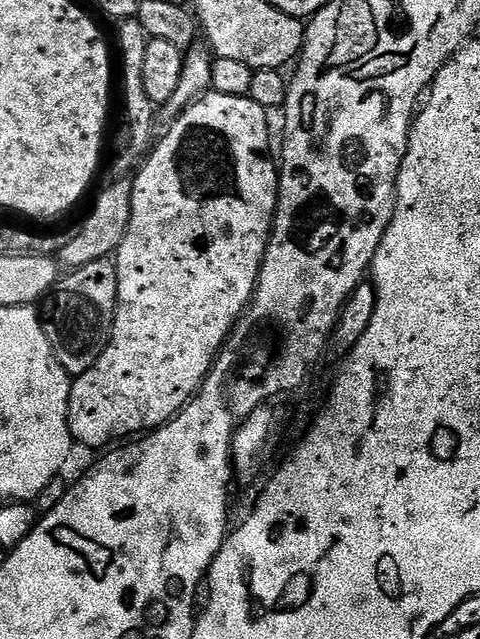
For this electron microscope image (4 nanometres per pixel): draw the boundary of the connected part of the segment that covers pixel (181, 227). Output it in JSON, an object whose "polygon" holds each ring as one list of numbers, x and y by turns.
{"polygon":[[207,91,192,102,165,130,162,138,149,150,148,156,141,162,142,170,132,184,132,215,130,226,120,243,116,254,118,267,118,306,114,316,114,326,110,332,110,341,104,347,100,359,88,371,73,378,68,399,68,427,70,436,79,446,101,450,115,444,114,437,126,439,131,435,145,435,151,429,159,429,168,424,189,401,197,395,198,388,206,380,210,368,218,359,227,337,234,331,235,325,247,312,246,304,253,302,266,260,266,246,270,244,270,235,274,227,274,215,278,212,278,174,279,166,266,152,270,149,270,125,266,122,267,110,261,109,249,96,220,95]]}

